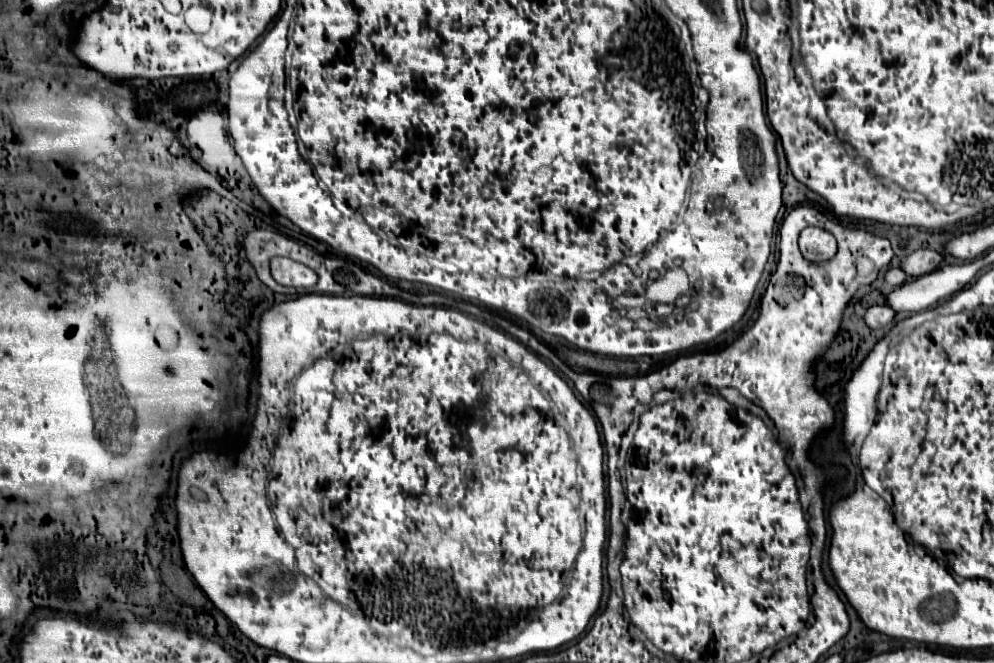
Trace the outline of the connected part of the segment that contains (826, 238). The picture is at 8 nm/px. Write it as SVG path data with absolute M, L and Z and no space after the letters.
M809 226L799 236L799 248L807 260L821 263L834 257L837 252L837 242L827 230Z

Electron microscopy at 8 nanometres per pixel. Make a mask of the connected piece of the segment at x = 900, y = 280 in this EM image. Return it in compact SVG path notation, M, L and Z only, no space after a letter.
M891 268L887 274L885 274L885 282L889 284L889 286L901 286L901 284L905 284L907 282L907 274L901 270L901 268Z

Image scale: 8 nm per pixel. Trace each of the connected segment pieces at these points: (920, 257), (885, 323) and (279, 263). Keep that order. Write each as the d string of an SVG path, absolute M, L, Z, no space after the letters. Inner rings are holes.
M915 250L905 264L901 266L909 276L923 276L927 272L933 272L941 266L943 262L943 254L935 252L935 250Z
M871 306L865 314L865 322L869 328L873 330L883 330L883 328L889 328L895 324L895 310L889 308L889 306Z
M281 256L271 260L271 276L275 278L277 284L291 288L313 288L319 280L317 272L311 270L309 266Z

